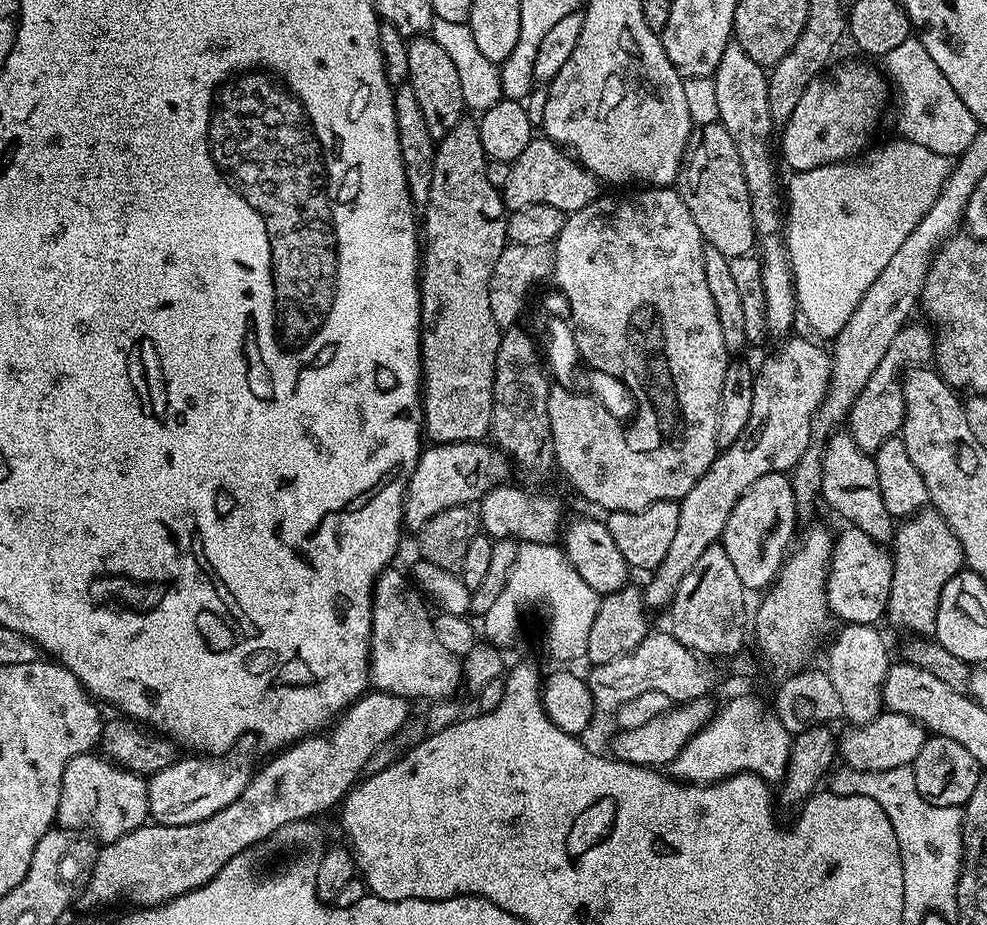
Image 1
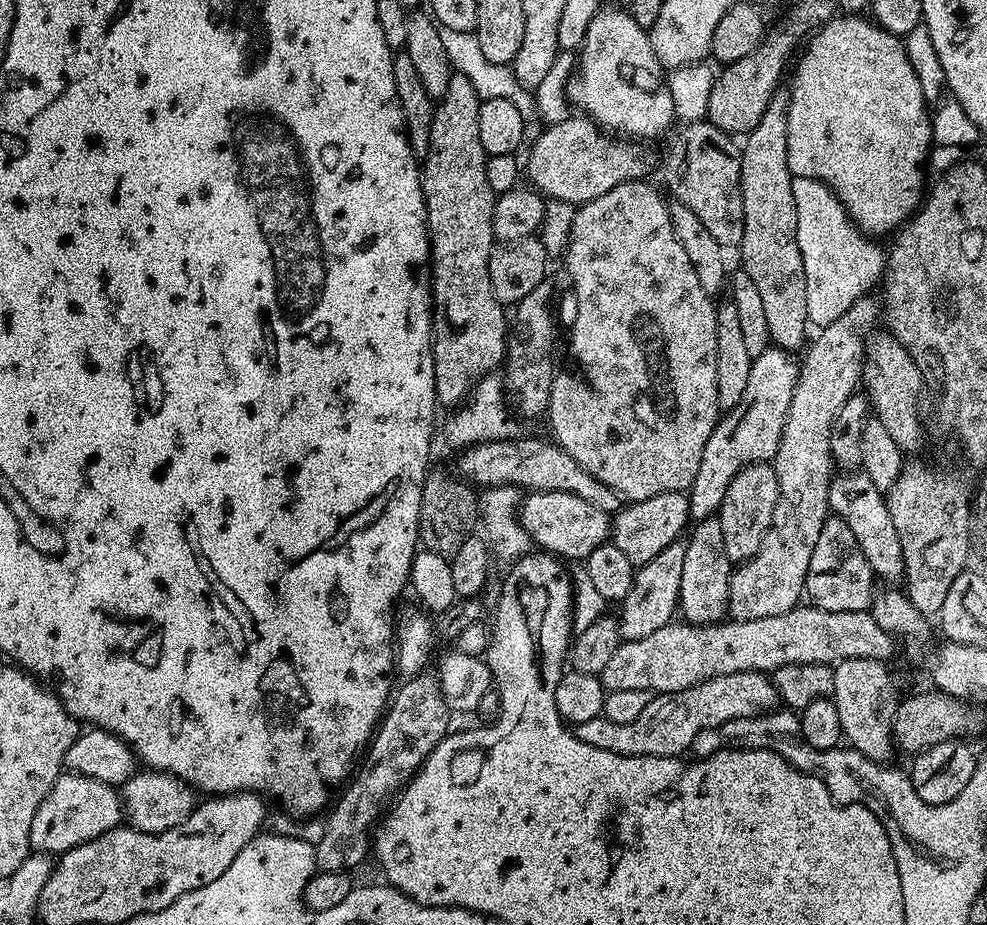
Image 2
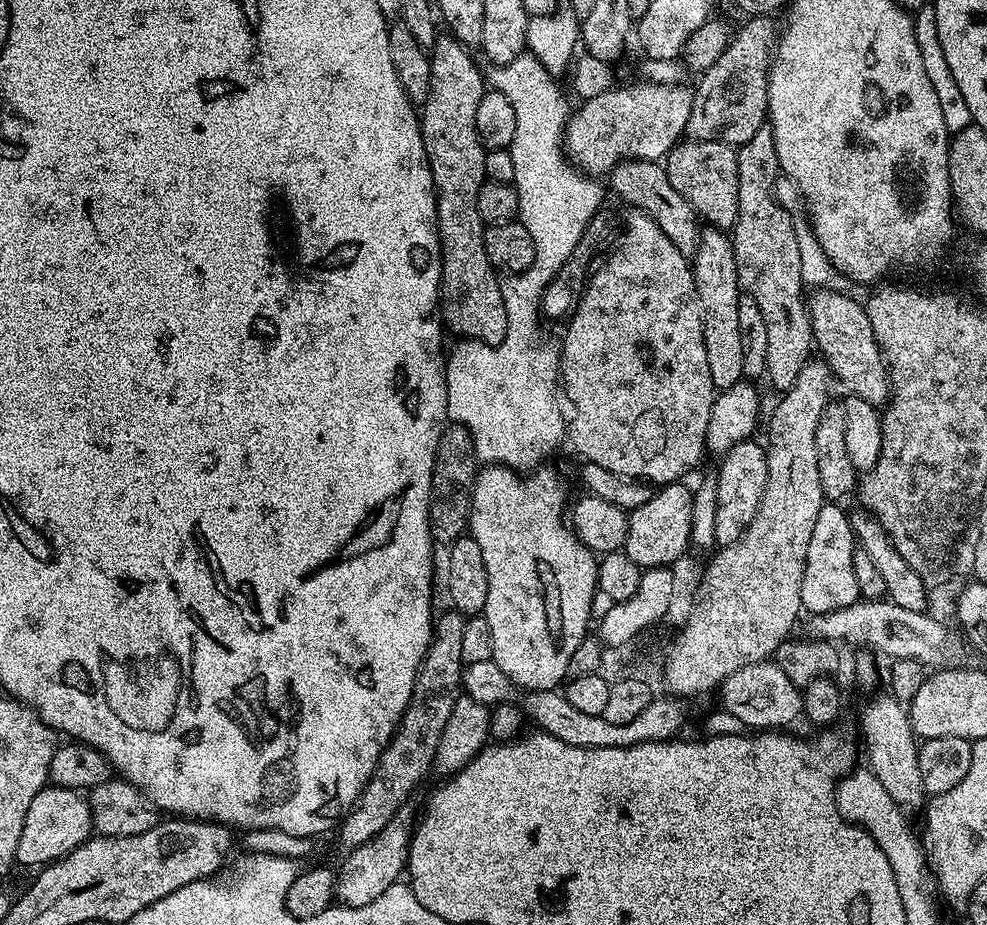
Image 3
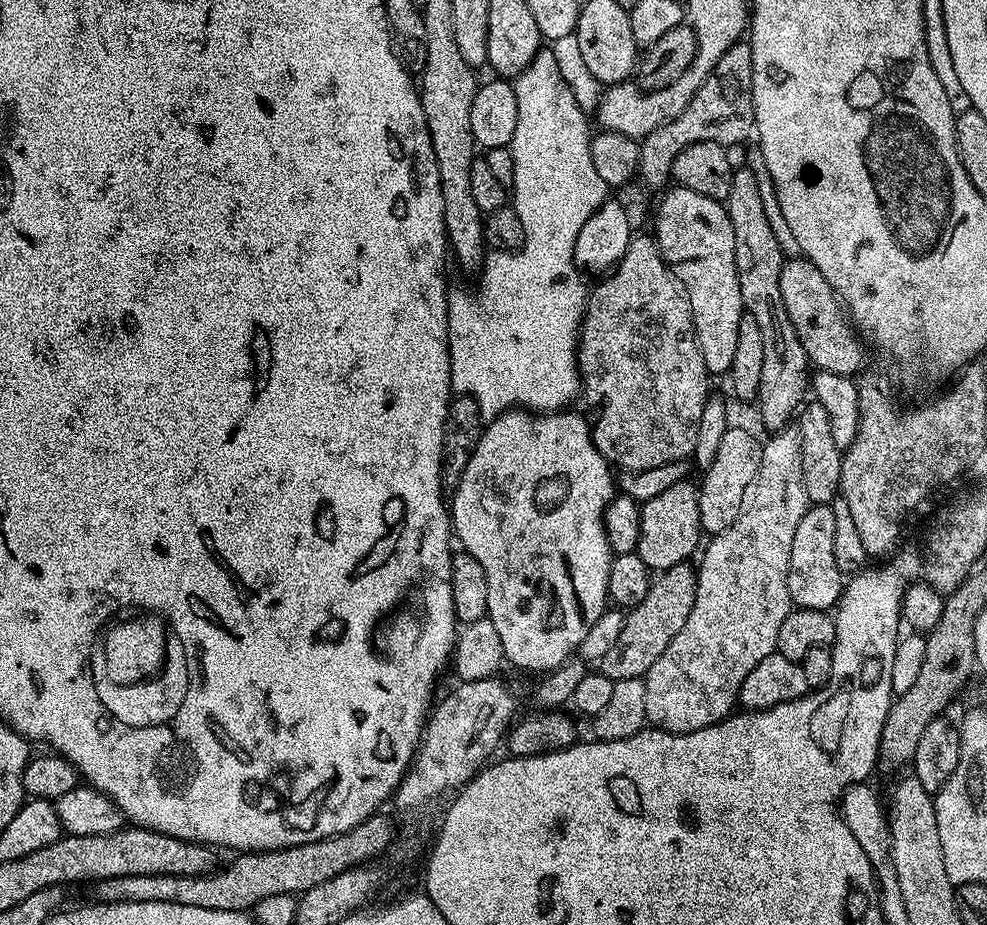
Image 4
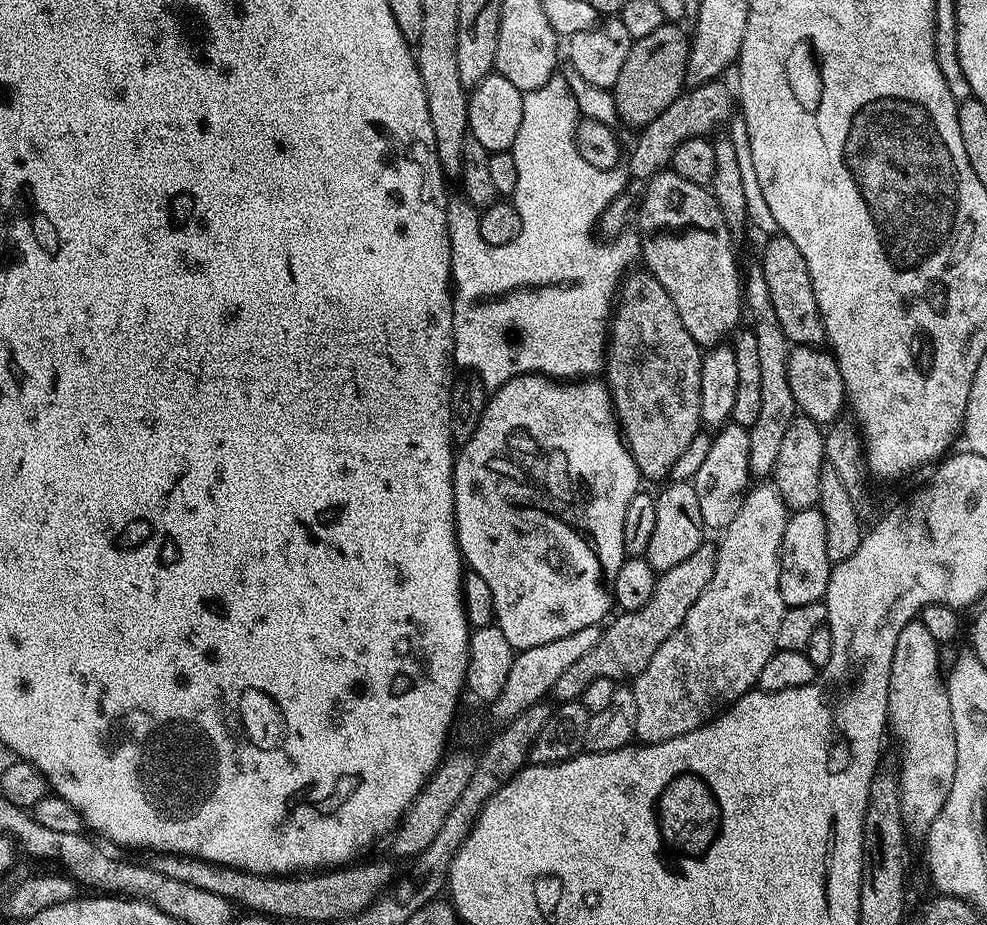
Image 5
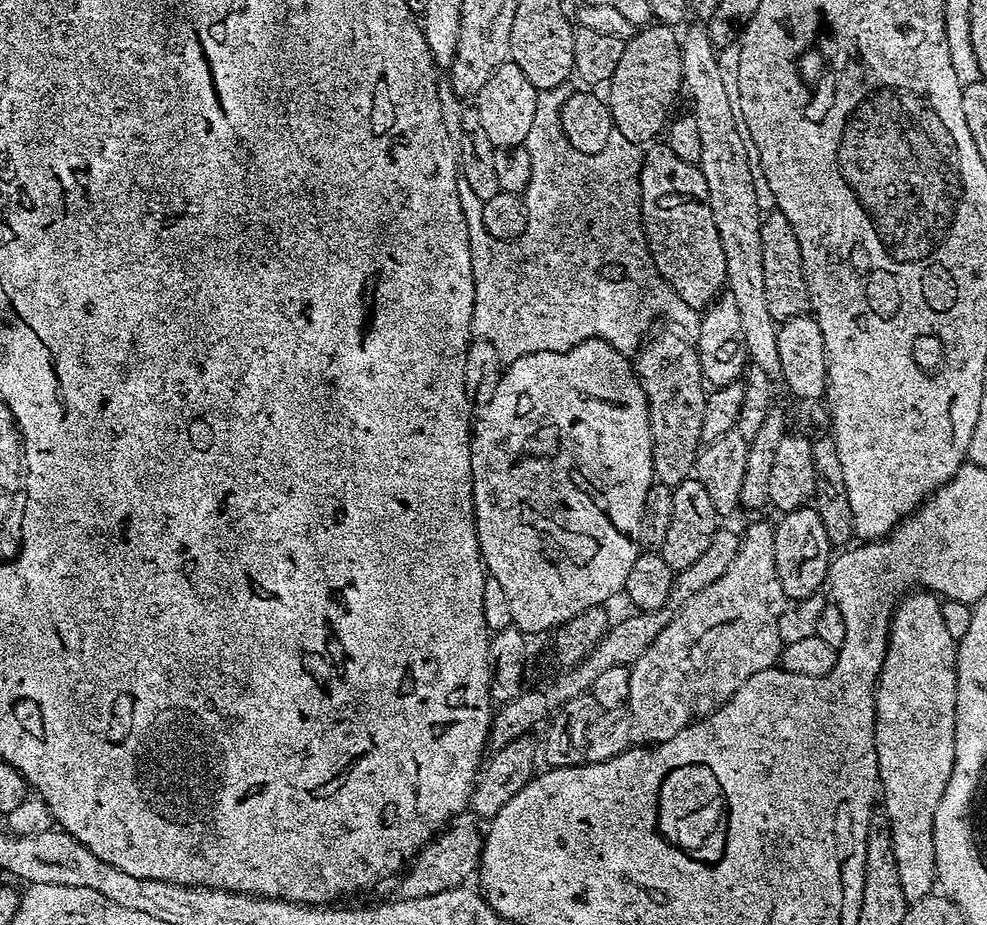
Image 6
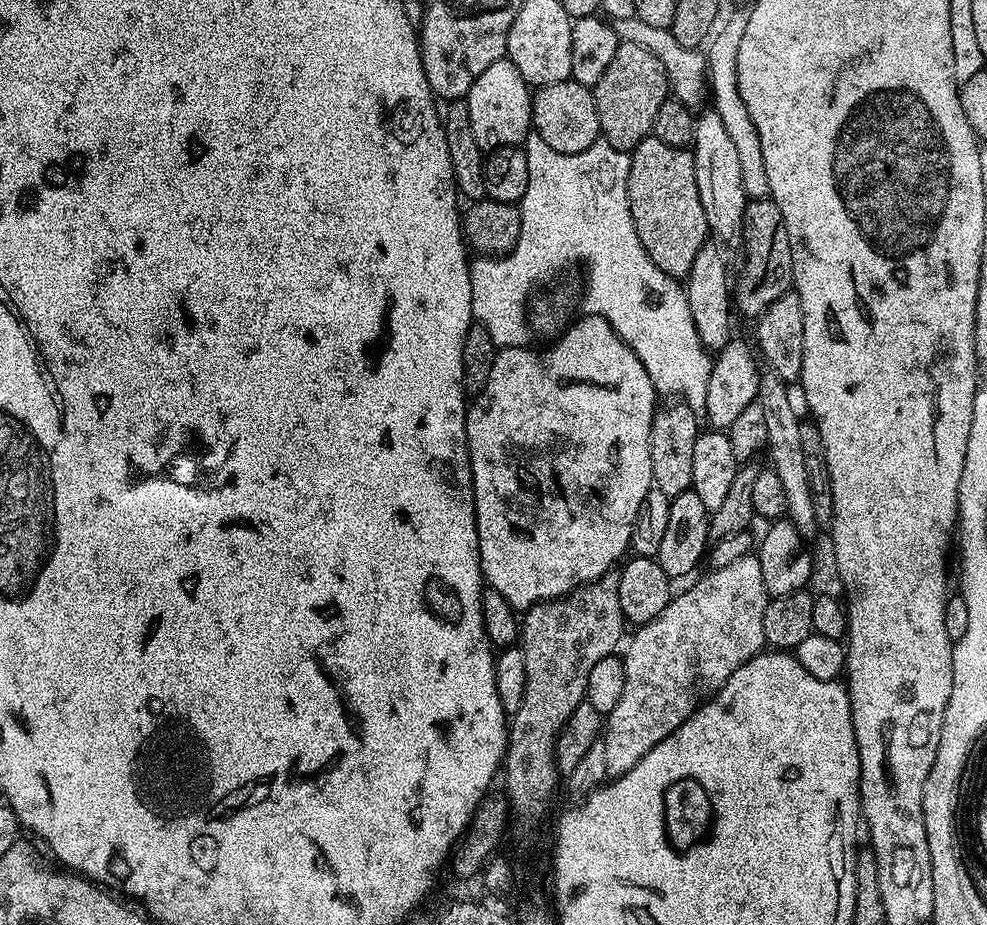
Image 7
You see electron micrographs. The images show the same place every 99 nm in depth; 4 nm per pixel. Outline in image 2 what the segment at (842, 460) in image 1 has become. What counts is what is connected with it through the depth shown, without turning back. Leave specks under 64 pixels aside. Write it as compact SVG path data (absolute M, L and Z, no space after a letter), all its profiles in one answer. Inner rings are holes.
M844 470L833 475L828 507L835 515L840 516L850 526L854 539L862 554L866 554L866 562L870 562L873 573L884 582L900 582L904 579L904 559L902 558L902 541L898 538L898 530L894 530L894 522L890 519L890 510L885 493L870 482L863 470Z

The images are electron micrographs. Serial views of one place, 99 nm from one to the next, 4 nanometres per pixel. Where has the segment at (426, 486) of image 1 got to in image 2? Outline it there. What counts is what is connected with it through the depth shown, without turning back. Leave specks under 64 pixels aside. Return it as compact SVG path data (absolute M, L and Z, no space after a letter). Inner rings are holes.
M487 440L481 444L465 447L460 456L459 475L473 486L481 489L517 484L525 490L538 492L565 492L578 494L585 502L598 506L598 510L615 514L623 510L626 501L619 492L614 491L606 482L598 482L590 470L578 466L570 454L559 444L548 440Z

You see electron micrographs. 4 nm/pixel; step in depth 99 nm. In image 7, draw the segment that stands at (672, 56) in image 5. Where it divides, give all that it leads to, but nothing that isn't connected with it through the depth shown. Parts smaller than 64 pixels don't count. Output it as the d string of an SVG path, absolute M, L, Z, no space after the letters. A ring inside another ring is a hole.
M620 44L618 50L614 50L610 66L606 66L606 74L598 78L594 95L601 137L610 146L631 153L638 142L652 135L654 117L662 107L662 102L670 96L668 75L662 62L658 62L658 58L650 54L650 50L642 50L642 46L633 44Z

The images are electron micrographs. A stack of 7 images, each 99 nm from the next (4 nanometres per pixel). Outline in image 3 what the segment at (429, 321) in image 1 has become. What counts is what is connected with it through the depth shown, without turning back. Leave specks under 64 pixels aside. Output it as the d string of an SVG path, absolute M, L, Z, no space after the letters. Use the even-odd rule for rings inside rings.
M451 34L437 35L434 46L430 50L430 94L426 94L422 105L420 117L420 133L422 134L422 142L426 150L426 158L430 166L430 174L434 182L434 190L436 191L436 230L440 234L440 315L443 323L455 335L460 338L469 340L481 340L484 344L497 344L502 342L502 338L506 334L506 302L502 298L502 280L498 275L497 269L493 268L490 258L486 258L486 242L484 241L484 229L486 225L482 222L482 218L478 214L478 190L484 185L486 179L484 174L484 153L486 151L483 142L478 138L478 102L482 102L486 91L486 76L478 65L472 61L472 56L467 47L461 44L455 36Z

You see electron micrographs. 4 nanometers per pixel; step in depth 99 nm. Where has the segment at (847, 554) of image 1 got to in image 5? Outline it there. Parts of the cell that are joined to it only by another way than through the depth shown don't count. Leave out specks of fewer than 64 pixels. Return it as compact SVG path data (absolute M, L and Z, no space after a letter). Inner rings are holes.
M819 507L793 511L786 522L780 547L780 577L778 586L789 608L806 606L806 602L824 600L830 582L832 564L826 558L826 522Z

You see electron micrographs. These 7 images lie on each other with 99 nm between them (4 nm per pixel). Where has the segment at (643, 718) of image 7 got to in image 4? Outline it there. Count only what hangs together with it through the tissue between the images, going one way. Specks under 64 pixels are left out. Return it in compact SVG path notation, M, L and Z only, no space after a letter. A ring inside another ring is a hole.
M789 426L780 429L779 432L771 433L763 441L760 449L760 461L758 462L758 474L754 474L754 479L750 481L750 486L746 486L746 494L742 494L742 510L738 514L738 518L734 518L734 526L730 526L726 530L715 533L711 537L712 540L703 545L702 555L699 557L698 571L696 574L696 597L694 598L694 610L690 610L690 618L686 618L686 626L682 626L682 630L678 630L678 634L674 634L670 646L666 646L666 650L662 650L662 658L658 658L658 662L654 662L654 666L650 666L650 670L642 677L646 686L646 714L648 715L647 723L654 728L661 728L663 732L693 732L694 730L702 730L706 726L714 726L720 720L725 719L733 711L733 706L737 703L740 687L746 680L746 676L767 655L776 652L776 643L778 642L778 630L782 627L782 621L786 618L786 614L791 612L794 605L790 598L790 590L788 589L788 571L790 570L790 546L794 546L794 533L798 530L798 522L802 522L802 514L806 514L806 510L810 506L810 501L806 490L804 489L804 479L802 478L802 462L800 461L800 430L799 427Z

